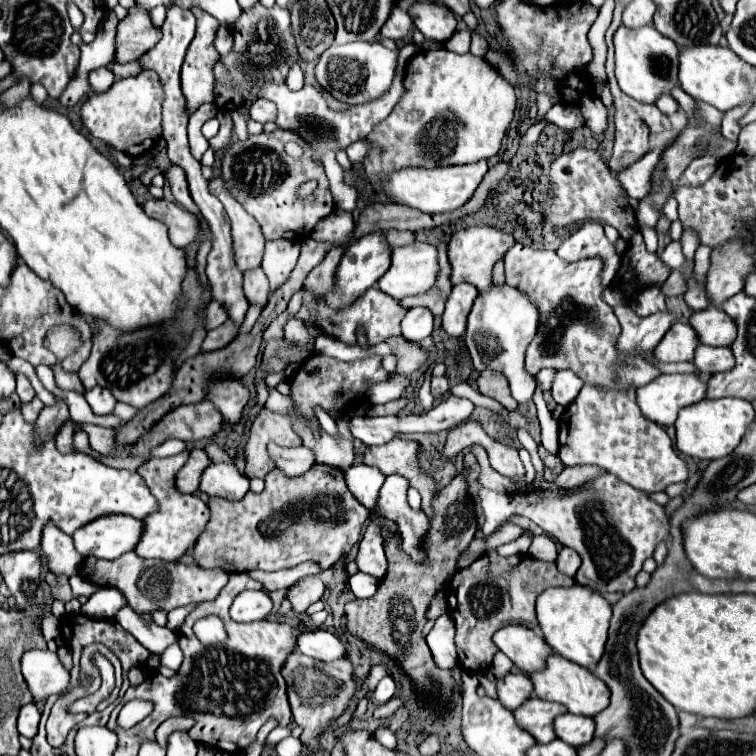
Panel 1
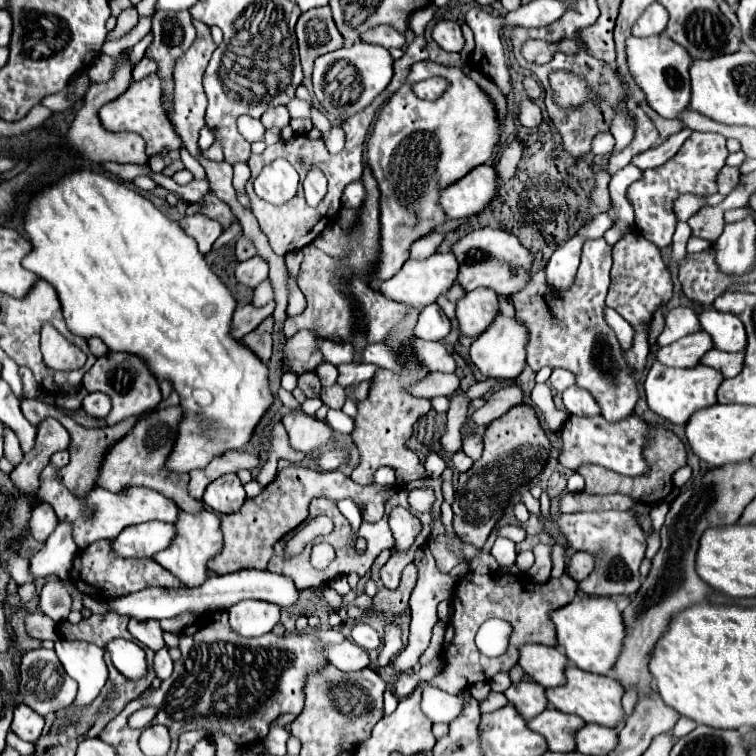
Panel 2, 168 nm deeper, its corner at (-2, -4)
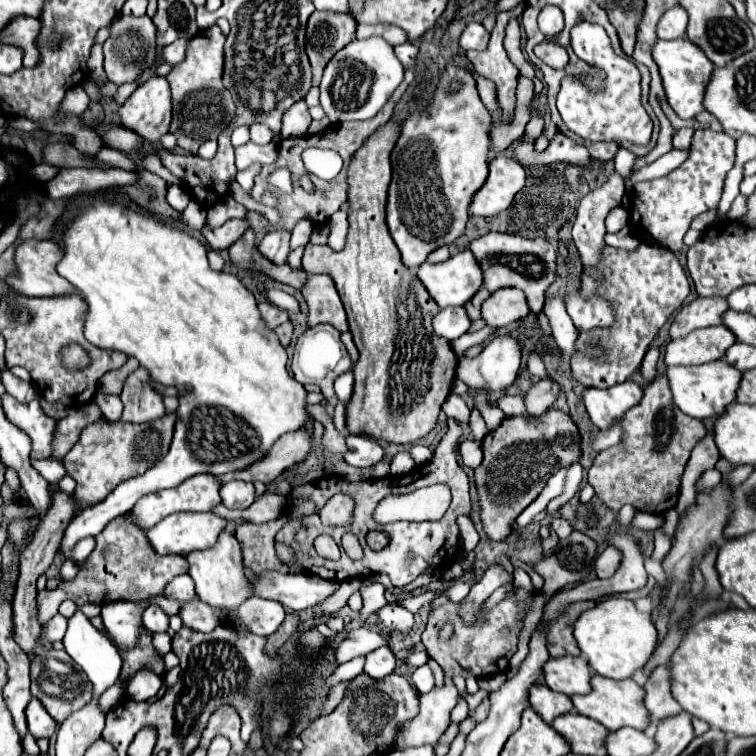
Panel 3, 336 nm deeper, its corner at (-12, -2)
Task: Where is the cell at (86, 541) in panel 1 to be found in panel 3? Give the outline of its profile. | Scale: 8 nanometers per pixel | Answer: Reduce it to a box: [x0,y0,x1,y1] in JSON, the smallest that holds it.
[148,512,228,554]

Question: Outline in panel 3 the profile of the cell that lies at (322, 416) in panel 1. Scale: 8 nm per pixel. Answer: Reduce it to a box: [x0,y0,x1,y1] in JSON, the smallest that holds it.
[292,324,350,400]

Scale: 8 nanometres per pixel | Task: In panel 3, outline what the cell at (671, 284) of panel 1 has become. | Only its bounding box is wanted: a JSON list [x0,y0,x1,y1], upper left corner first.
[640,348,660,384]

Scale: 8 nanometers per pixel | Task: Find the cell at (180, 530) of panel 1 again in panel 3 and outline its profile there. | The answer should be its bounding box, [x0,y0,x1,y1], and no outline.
[188,530,250,610]

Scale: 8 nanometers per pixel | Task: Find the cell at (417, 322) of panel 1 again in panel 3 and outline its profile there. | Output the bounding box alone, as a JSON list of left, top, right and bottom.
[432,308,470,342]

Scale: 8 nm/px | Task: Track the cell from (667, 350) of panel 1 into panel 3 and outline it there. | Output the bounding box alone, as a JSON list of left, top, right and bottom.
[666,326,736,364]

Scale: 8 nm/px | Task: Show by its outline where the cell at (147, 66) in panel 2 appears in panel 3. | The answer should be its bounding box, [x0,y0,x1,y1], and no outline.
[160,38,190,64]

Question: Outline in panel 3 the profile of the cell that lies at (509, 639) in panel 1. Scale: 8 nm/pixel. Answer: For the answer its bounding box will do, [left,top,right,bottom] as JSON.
[544,656,592,696]

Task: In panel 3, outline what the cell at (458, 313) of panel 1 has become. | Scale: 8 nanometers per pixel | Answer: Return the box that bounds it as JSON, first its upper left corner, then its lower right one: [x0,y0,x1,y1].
[482,288,530,328]

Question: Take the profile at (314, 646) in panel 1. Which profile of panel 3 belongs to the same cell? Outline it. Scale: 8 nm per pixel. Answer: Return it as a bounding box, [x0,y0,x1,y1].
[364,646,396,680]

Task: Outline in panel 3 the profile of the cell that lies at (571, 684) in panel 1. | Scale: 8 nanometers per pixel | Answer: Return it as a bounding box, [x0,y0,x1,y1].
[572,674,650,732]

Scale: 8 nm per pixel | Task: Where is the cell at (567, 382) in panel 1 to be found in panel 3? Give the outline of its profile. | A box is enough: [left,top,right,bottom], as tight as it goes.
[584,380,642,430]

